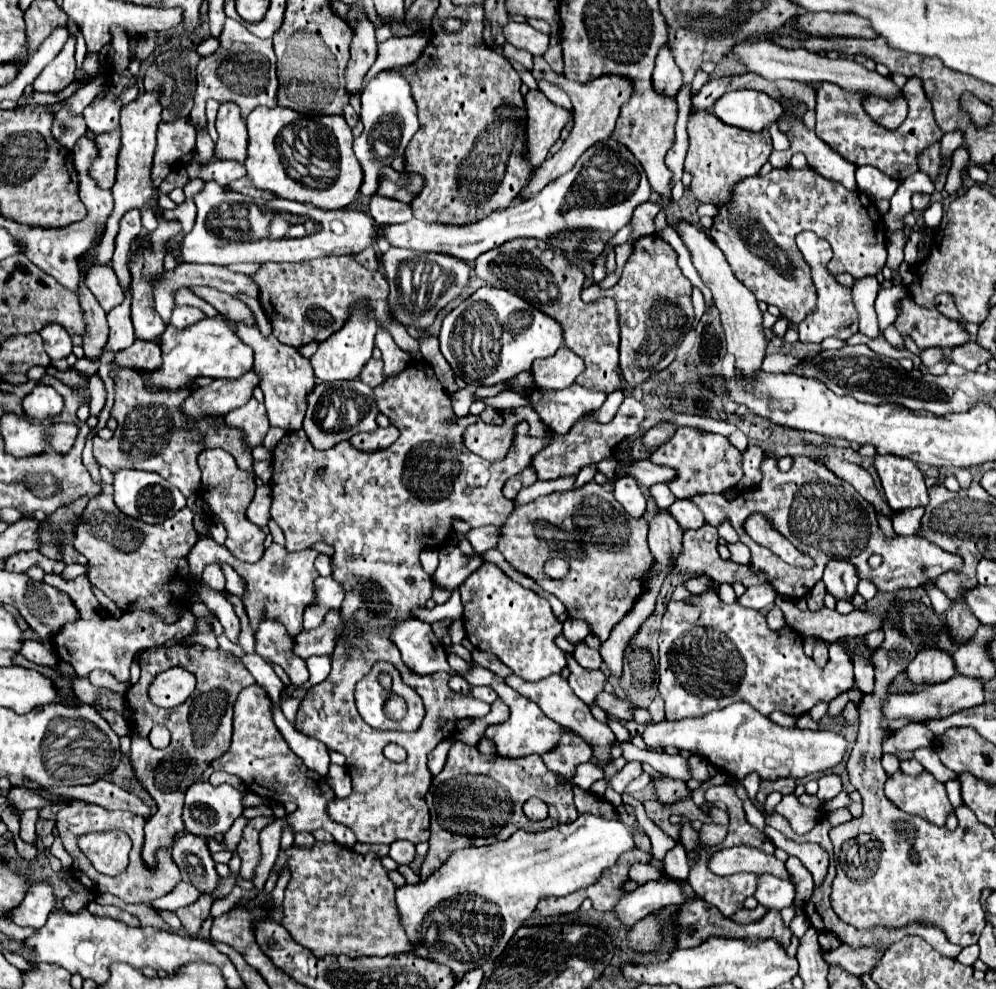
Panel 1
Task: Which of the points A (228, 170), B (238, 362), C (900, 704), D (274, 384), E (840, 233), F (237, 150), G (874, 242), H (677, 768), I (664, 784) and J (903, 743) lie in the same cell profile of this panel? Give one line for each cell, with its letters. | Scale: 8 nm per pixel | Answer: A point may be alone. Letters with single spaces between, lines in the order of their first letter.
A
B
C
D
E G
F
H
I
J

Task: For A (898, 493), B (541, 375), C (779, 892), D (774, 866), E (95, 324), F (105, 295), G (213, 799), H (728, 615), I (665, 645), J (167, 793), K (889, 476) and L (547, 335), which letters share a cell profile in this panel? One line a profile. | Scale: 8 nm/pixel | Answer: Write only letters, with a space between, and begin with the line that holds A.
A K
B
C
D
E
F
G
H I
J
L

